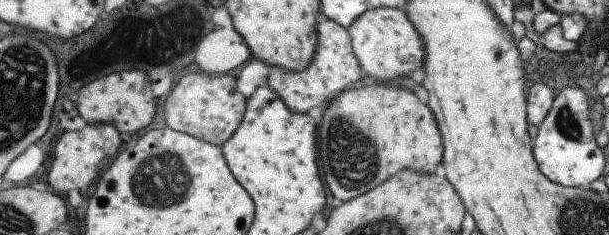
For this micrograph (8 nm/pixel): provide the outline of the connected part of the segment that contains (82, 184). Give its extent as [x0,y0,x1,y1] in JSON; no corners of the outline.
[48,124,122,196]

